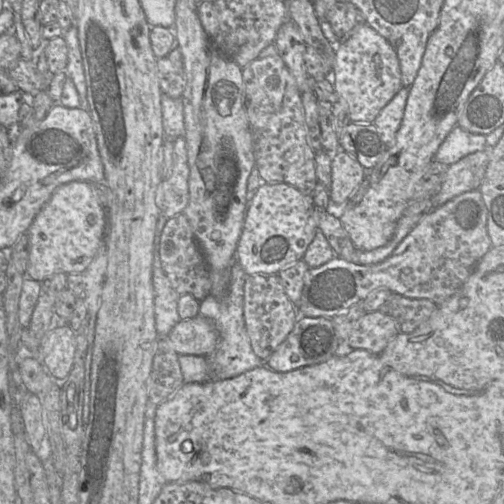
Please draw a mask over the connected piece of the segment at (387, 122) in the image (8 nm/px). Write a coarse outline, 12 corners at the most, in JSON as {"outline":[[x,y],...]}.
{"outline":[[402,87],[373,121],[387,148],[395,144],[409,88]]}

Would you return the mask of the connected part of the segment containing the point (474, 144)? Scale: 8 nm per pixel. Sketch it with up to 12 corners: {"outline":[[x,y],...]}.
{"outline":[[456,125],[434,160],[452,165],[487,148],[486,135]]}

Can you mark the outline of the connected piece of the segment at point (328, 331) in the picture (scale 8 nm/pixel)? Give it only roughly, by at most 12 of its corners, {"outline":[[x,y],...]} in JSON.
{"outline":[[300,316],[264,364],[289,372],[327,361],[341,342],[331,318]]}

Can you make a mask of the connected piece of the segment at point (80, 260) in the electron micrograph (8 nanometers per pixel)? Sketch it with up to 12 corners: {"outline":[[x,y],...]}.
{"outline":[[89,182],[59,186],[27,230],[26,276],[83,273],[105,213]]}

